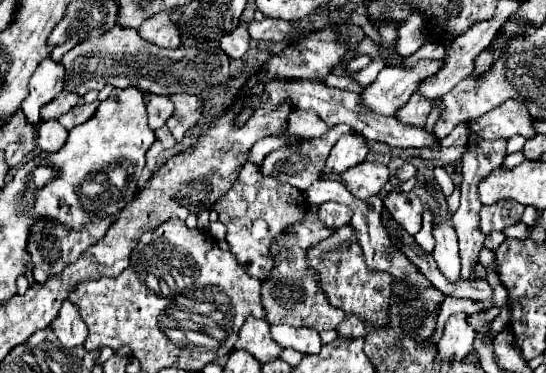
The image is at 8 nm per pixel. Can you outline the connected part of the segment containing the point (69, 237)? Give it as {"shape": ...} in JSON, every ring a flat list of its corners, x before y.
{"shape":[[38,219,32,225,32,239,28,239,28,255,34,263,34,277,36,281,46,281,46,271,50,271,50,265,68,265,74,263,80,253,84,253,88,247,92,247,100,237,104,237,106,229,110,227,110,219,96,219,96,223,90,223,84,229,68,231,62,223,56,223,54,219]]}

